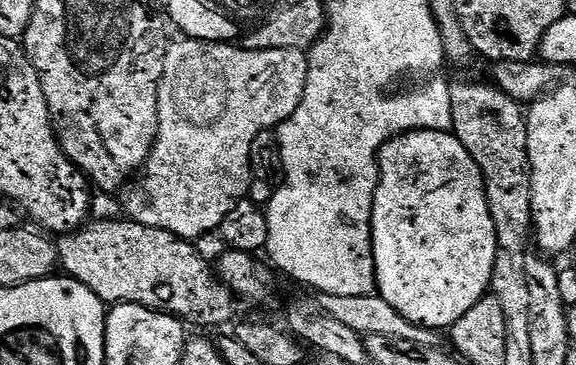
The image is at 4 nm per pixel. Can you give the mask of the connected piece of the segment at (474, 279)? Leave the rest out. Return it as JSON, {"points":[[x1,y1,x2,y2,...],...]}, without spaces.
{"points":[[406,131,389,139,380,149,378,188,374,194,370,232,377,294,382,295,384,301,388,301,388,305,392,305,396,313,400,313,400,317,412,321,417,327,449,329,456,321,460,321,460,317,464,317,464,313,468,313,468,309,472,309,472,305,479,303,490,291,492,269,496,265,496,225,492,225,492,213,488,209,486,182,480,173,480,165,472,161,472,153,468,153,468,149,464,149,464,145,460,145,460,141,450,131]]}

